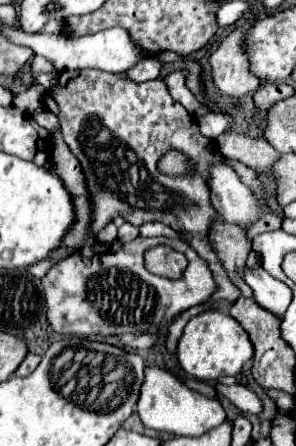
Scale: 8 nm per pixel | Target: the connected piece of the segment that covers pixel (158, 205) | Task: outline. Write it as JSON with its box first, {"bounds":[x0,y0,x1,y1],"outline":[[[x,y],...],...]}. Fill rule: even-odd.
{"bounds":[43,69,239,304],"outline":[[[81,69],[81,70],[64,70],[59,73],[57,84],[45,94],[45,98],[43,98],[43,104],[53,112],[53,114],[57,114],[59,116],[59,122],[61,122],[61,134],[63,134],[63,138],[65,138],[65,142],[67,142],[67,146],[71,148],[71,152],[75,154],[75,158],[81,162],[81,166],[83,166],[83,172],[85,172],[85,178],[87,178],[87,188],[89,188],[89,194],[91,194],[91,200],[93,200],[93,212],[95,212],[95,218],[93,218],[93,224],[91,224],[91,228],[93,228],[93,232],[99,232],[103,226],[107,226],[115,216],[123,216],[129,224],[133,224],[133,226],[141,226],[141,224],[145,224],[145,222],[163,222],[163,224],[167,224],[167,226],[171,226],[207,264],[209,264],[209,268],[211,268],[211,272],[213,272],[213,278],[215,278],[215,282],[217,282],[217,286],[219,286],[219,290],[215,292],[215,296],[211,298],[211,300],[217,300],[217,298],[227,298],[227,300],[231,300],[231,304],[239,298],[239,290],[237,290],[237,286],[229,280],[229,276],[227,276],[227,270],[223,268],[223,264],[221,264],[221,260],[219,260],[219,256],[217,256],[217,252],[213,250],[213,246],[211,246],[211,242],[209,242],[209,232],[211,232],[211,226],[213,226],[213,222],[215,220],[219,220],[219,214],[215,212],[215,208],[211,208],[211,202],[207,200],[207,164],[215,164],[215,160],[223,160],[223,156],[215,150],[215,144],[213,144],[213,140],[209,140],[209,138],[205,138],[201,132],[199,132],[199,126],[197,126],[197,122],[195,122],[195,118],[193,118],[193,114],[189,114],[179,102],[175,102],[171,96],[169,96],[169,92],[167,92],[167,86],[163,84],[163,80],[161,78],[157,78],[157,80],[149,80],[149,82],[133,82],[133,80],[129,80],[129,78],[123,78],[123,76],[117,76],[117,74],[107,74],[105,71],[95,70],[95,69]],[[169,150],[181,150],[181,152],[185,152],[193,162],[195,162],[195,168],[197,168],[197,172],[191,176],[191,178],[171,178],[171,176],[163,176],[159,170],[157,170],[157,160],[165,154],[165,152],[169,152]]]}

